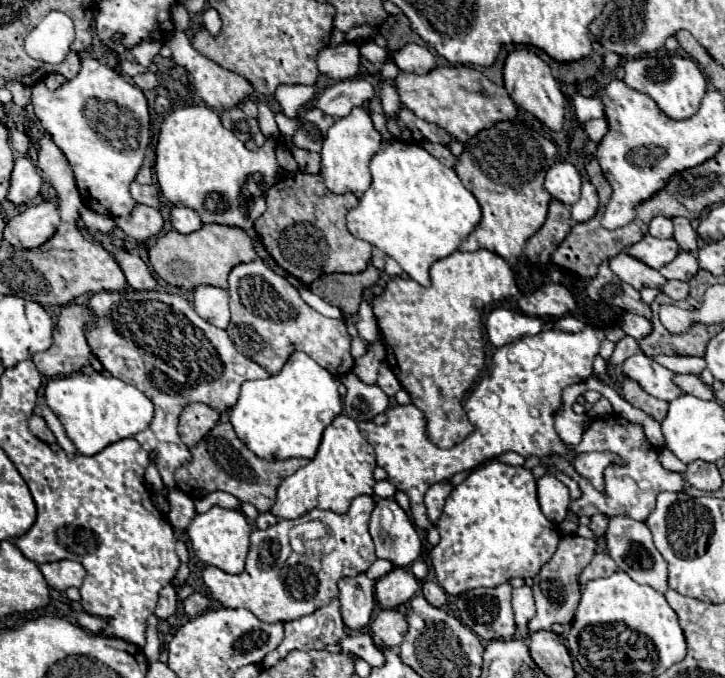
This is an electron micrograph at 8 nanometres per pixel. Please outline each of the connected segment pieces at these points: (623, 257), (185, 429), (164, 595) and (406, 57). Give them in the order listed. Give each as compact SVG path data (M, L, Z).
M620 252L616 254L610 262L608 262L610 270L622 278L624 282L628 282L630 286L634 286L636 290L642 290L644 286L652 286L652 288L662 288L666 284L666 278L654 270L648 268L648 264L644 264L642 260L636 260L634 256L628 256L628 252Z
M190 404L184 408L178 424L182 442L188 448L194 448L218 422L218 412L206 404Z
M172 584L164 586L160 590L160 600L154 611L155 615L159 619L167 619L176 612L178 601L176 588Z
M406 44L404 48L400 48L394 56L394 62L400 70L414 74L426 74L436 66L436 58L430 54L430 50L418 44Z

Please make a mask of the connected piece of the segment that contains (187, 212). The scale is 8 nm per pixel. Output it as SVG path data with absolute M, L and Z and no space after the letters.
M180 206L180 208L172 208L172 226L182 234L190 234L200 230L204 222L200 220L200 216L196 216L196 212L192 212L192 208Z

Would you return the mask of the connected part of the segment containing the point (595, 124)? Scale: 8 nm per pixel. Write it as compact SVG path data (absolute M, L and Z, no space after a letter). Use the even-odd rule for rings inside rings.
M592 118L592 120L586 120L586 122L584 122L584 132L586 132L588 140L592 140L592 142L596 142L596 144L604 138L606 130L608 130L606 118Z

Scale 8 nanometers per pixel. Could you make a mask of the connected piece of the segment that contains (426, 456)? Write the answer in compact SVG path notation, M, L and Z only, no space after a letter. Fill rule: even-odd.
M586 326L582 332L576 332L576 334L566 334L560 330L544 330L536 336L524 336L512 344L498 348L494 354L492 372L480 380L480 384L472 390L463 405L470 422L476 426L476 430L466 440L458 442L452 448L438 448L436 444L432 444L428 440L428 436L424 432L424 428L428 424L426 416L414 404L406 404L406 406L396 404L396 406L388 408L386 410L388 422L382 426L376 426L374 422L360 422L360 434L362 436L366 434L368 444L376 452L378 466L382 466L388 472L388 482L394 484L398 490L402 490L410 498L410 512L412 512L414 522L424 530L432 526L426 518L424 494L436 482L450 480L458 472L472 470L478 464L486 462L494 456L500 456L508 450L514 450L514 452L522 454L524 458L530 458L530 456L542 458L548 454L564 454L566 446L562 444L562 440L558 438L558 434L554 430L554 412L560 406L562 390L570 384L584 382L592 374L592 362L598 356L598 348L600 348L602 340L604 340L602 330Z

